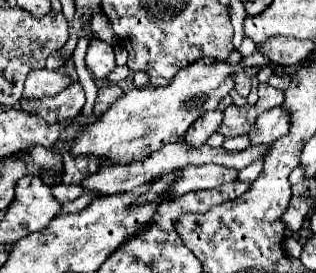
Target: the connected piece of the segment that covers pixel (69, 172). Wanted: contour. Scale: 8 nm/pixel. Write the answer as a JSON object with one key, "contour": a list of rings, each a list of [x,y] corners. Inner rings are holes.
{"contour":[[[68,155],[68,159],[64,159],[62,181],[78,185],[82,179],[86,179],[92,173],[96,173],[100,165],[102,163],[96,163],[96,159],[88,159],[88,155],[84,159],[70,159],[70,155]]]}

